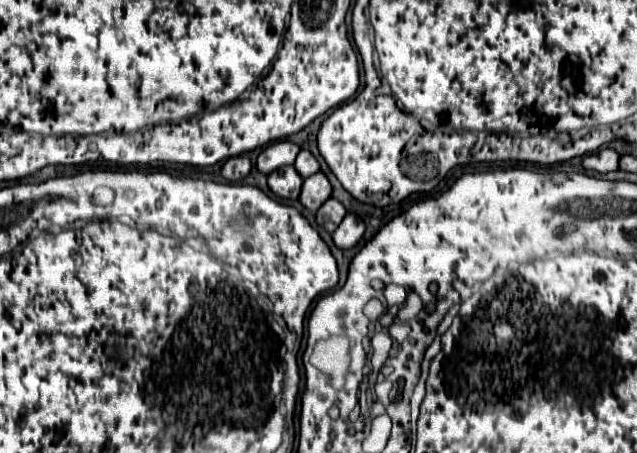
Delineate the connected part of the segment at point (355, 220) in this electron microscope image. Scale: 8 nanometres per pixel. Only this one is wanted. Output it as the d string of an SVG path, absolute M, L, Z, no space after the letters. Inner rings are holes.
M348 213L344 217L344 221L340 223L340 227L334 231L332 239L334 239L336 247L340 247L340 249L352 249L362 239L364 229L366 229L364 221L356 213Z

